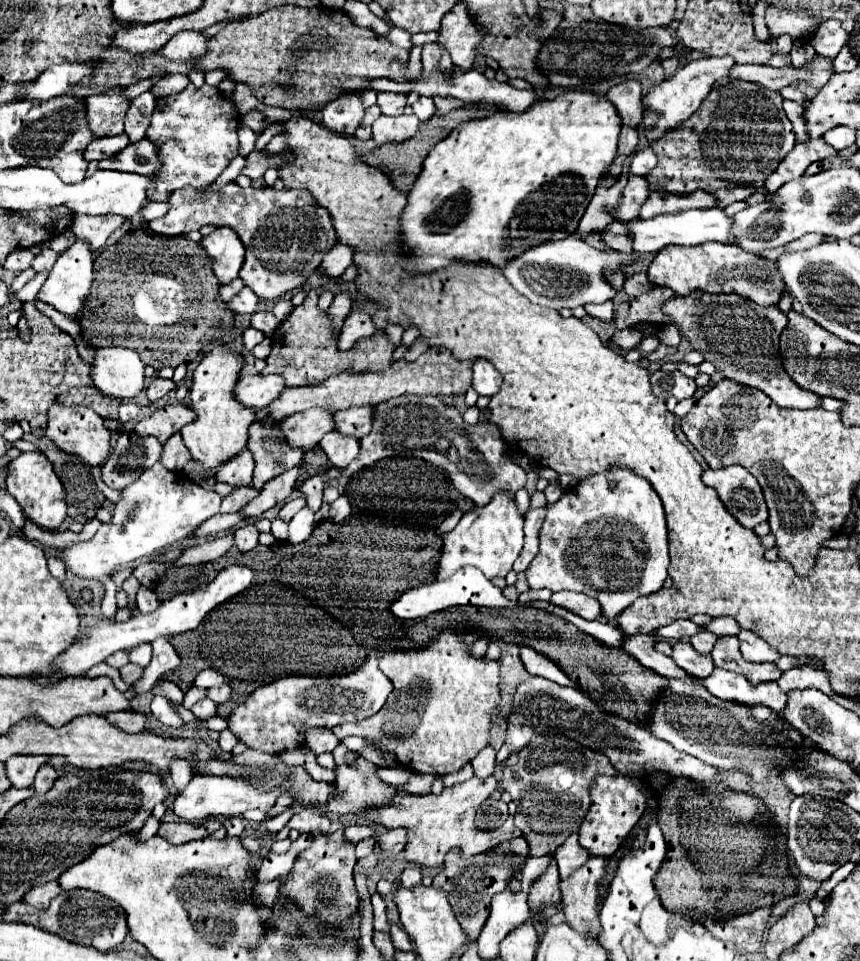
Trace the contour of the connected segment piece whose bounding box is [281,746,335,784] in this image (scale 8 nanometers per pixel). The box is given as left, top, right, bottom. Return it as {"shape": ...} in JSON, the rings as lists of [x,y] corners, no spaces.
{"shape":[[[301,746],[297,750],[291,750],[291,752],[283,752],[281,758],[289,766],[303,766],[315,780],[323,780],[323,782],[329,782],[329,784],[335,782],[335,772],[327,770],[327,768],[321,768],[315,760],[315,754],[305,746]]]}

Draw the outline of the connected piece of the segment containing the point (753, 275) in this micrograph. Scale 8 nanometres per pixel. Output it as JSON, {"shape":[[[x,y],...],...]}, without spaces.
{"shape":[[[705,242],[701,246],[667,246],[653,258],[649,266],[649,280],[655,286],[671,288],[679,296],[689,296],[695,290],[705,294],[737,294],[759,306],[775,306],[787,292],[777,270],[777,262],[721,242]]]}

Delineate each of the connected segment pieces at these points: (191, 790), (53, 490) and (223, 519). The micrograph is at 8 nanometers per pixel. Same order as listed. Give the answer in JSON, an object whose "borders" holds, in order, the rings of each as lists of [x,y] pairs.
{"borders":[[[[197,774],[191,778],[191,782],[185,786],[185,790],[177,794],[177,798],[173,802],[173,812],[175,812],[175,816],[179,816],[187,822],[195,822],[195,820],[211,818],[211,816],[229,818],[229,816],[239,816],[251,808],[259,808],[259,810],[267,812],[275,806],[275,800],[279,796],[281,796],[279,790],[261,790],[249,782],[239,782],[239,780],[229,778],[229,776]]],[[[23,452],[15,460],[11,460],[7,468],[7,492],[19,502],[25,516],[45,530],[57,530],[67,516],[67,504],[63,484],[55,476],[51,462],[41,452]]],[[[235,512],[235,514],[215,514],[213,518],[209,518],[207,522],[203,522],[197,530],[195,536],[203,536],[203,538],[213,538],[223,530],[233,530],[237,524],[241,524],[245,518],[243,514]]]]}

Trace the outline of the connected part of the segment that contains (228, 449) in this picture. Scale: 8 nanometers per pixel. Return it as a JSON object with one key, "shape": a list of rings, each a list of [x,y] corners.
{"shape":[[[217,346],[211,354],[203,358],[203,362],[193,372],[193,386],[191,386],[191,406],[197,410],[197,422],[183,426],[181,436],[183,442],[191,454],[193,460],[201,464],[199,476],[193,476],[191,480],[201,484],[205,480],[211,480],[217,476],[217,468],[247,446],[249,440],[249,426],[255,420],[255,412],[249,406],[241,406],[231,390],[239,378],[239,370],[243,366],[243,358],[235,352],[229,352],[227,346]]]}

